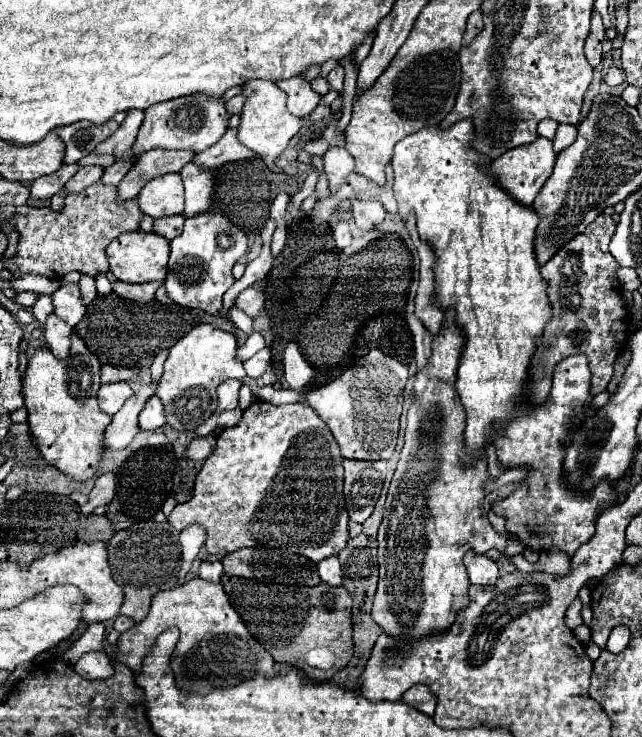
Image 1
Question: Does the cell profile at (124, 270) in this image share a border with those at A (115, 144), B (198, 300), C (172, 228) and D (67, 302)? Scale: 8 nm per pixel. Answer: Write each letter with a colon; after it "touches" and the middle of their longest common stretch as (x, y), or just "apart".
A: apart
B: touches (168, 260)
C: touches (161, 236)
D: apart

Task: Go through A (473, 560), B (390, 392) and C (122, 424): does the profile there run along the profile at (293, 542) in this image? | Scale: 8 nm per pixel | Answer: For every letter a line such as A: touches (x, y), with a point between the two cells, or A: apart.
A: apart
B: touches (327, 427)
C: apart

